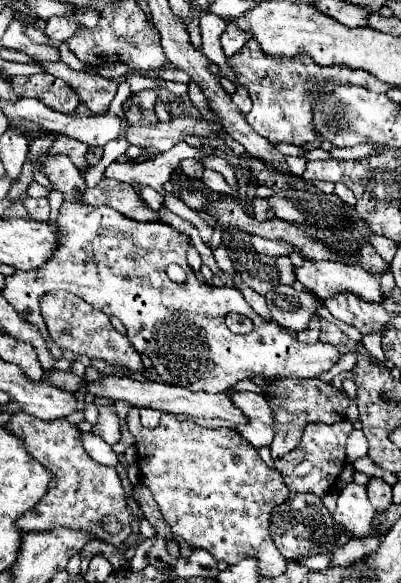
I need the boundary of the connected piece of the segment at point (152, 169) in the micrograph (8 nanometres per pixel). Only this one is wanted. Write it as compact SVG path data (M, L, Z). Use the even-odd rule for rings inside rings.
M179 142L177 146L173 146L169 152L155 156L153 160L147 162L139 162L135 166L131 164L121 164L121 162L113 162L109 168L105 168L105 178L117 178L129 184L139 184L143 186L151 186L153 190L157 190L159 194L169 195L165 192L163 184L171 180L171 172L179 168L179 162L185 158L199 158L199 150L191 148L185 142Z

